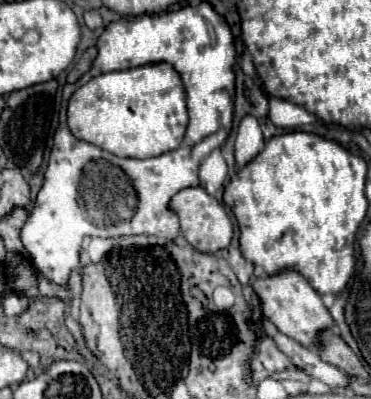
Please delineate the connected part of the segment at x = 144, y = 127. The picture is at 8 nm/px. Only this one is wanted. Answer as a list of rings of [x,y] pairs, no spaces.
[[[168,62],[100,74],[76,90],[68,104],[70,132],[122,158],[152,158],[176,150],[186,126],[186,90],[182,78]]]

